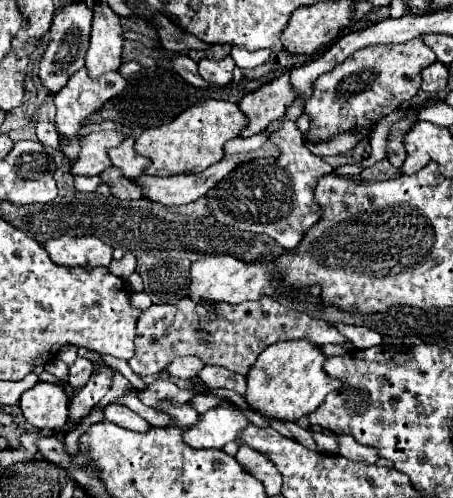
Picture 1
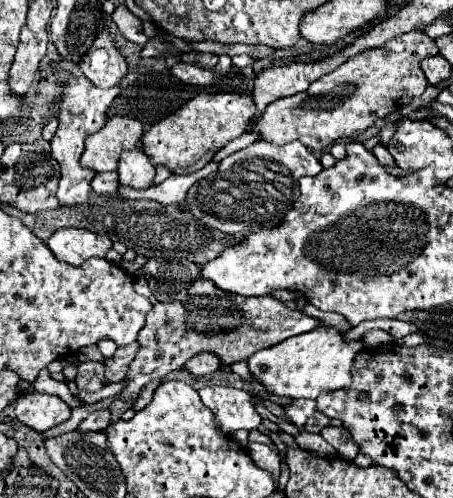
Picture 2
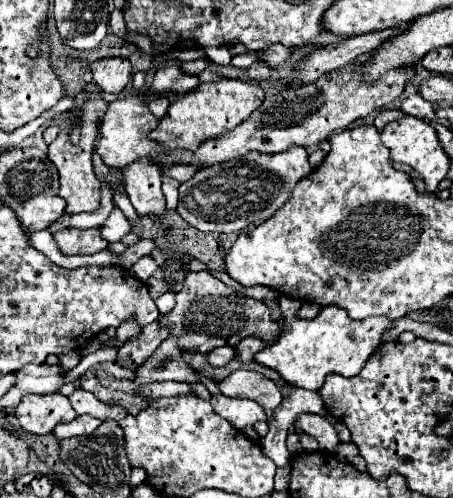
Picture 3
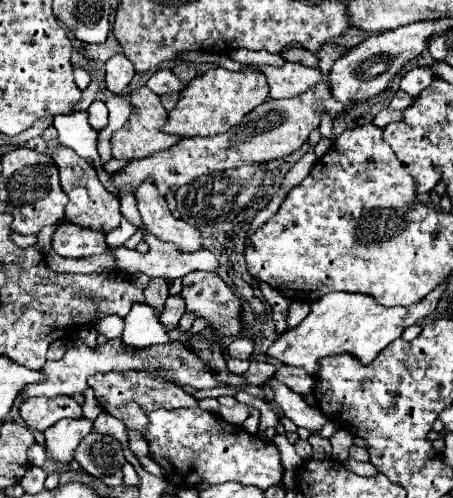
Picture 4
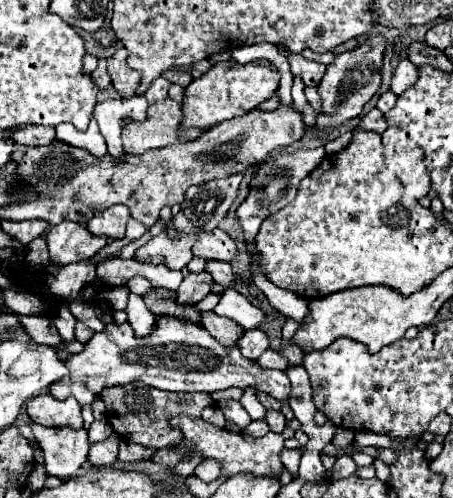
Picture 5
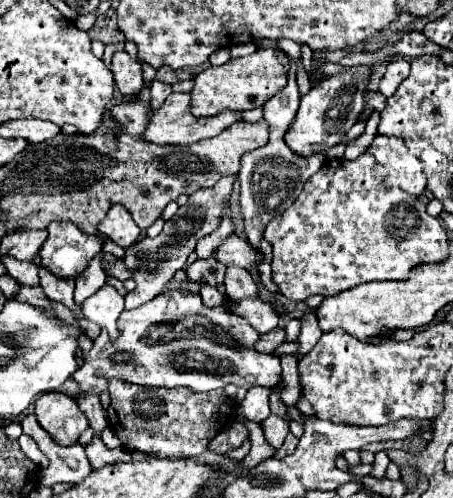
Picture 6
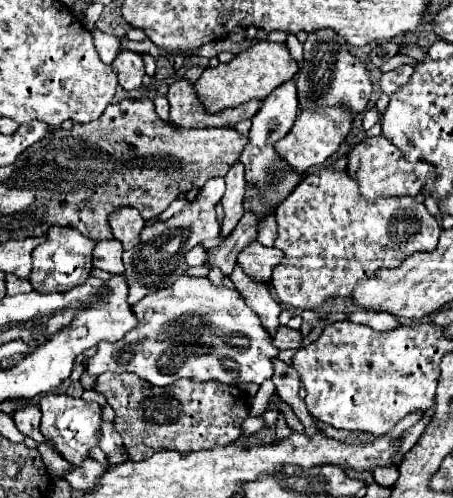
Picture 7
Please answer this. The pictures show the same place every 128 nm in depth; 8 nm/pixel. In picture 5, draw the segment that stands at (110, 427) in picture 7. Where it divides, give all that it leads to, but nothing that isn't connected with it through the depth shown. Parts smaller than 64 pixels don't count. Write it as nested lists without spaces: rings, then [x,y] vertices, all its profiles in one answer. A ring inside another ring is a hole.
[[[158,316],[154,334],[146,338],[136,338],[128,322],[120,326],[106,324],[104,332],[94,334],[80,354],[74,354],[66,360],[66,368],[70,374],[62,380],[56,380],[50,386],[50,394],[56,400],[74,396],[80,406],[92,404],[100,396],[102,388],[110,384],[128,384],[134,380],[170,392],[216,392],[238,386],[262,390],[282,404],[290,398],[290,380],[286,372],[264,370],[254,360],[244,360],[236,346],[226,350],[210,336],[206,328],[172,316]]]

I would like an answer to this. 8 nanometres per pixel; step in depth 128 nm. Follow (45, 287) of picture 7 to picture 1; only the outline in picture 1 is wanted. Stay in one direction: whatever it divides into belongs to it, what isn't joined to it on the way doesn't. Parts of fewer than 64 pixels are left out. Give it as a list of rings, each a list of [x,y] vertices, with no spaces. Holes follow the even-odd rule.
[[[60,236],[44,244],[50,260],[58,266],[82,266],[86,270],[108,266],[112,262],[112,248],[96,236]]]

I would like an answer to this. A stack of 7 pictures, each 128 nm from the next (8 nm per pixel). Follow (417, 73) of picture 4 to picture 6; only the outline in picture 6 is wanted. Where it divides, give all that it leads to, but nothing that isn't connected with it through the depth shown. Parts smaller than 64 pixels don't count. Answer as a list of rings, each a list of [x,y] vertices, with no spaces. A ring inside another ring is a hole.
[[[406,58],[392,60],[388,64],[388,70],[386,70],[382,82],[380,82],[380,92],[386,98],[390,98],[398,90],[398,86],[408,78],[408,74],[410,74],[410,60],[406,60]]]

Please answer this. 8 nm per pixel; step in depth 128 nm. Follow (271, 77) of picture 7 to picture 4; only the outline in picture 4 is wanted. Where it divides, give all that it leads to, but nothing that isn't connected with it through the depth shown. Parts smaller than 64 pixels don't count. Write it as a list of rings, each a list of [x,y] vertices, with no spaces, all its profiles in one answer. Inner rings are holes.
[[[212,68],[204,76],[196,76],[182,92],[174,106],[174,110],[168,114],[168,122],[162,126],[166,134],[176,134],[180,138],[190,136],[210,136],[210,134],[222,134],[228,132],[232,126],[238,126],[242,118],[252,112],[256,106],[266,102],[268,98],[268,82],[262,72],[258,70],[246,70],[246,72],[230,72],[226,68]]]

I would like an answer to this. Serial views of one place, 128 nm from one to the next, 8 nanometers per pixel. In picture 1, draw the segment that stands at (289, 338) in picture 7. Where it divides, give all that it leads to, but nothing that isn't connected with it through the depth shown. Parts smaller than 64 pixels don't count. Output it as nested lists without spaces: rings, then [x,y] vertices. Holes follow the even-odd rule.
[[[186,356],[186,358],[176,358],[168,364],[166,372],[170,376],[176,376],[176,378],[184,378],[184,380],[190,380],[194,376],[198,376],[198,372],[202,370],[204,364],[200,364],[200,360],[196,360],[194,356]]]

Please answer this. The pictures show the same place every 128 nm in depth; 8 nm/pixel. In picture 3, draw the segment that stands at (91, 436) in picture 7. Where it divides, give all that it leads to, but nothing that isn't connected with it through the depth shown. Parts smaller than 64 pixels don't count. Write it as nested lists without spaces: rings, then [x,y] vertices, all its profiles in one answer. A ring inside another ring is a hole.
[[[30,394],[16,406],[20,426],[32,434],[50,434],[56,424],[76,418],[70,400],[62,394]]]

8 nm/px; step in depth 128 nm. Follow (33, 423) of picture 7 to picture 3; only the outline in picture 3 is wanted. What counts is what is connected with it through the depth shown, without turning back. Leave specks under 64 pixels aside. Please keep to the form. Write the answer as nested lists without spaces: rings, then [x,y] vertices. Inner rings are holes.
[[[82,414],[82,416],[76,416],[72,422],[56,426],[52,434],[56,440],[64,440],[70,436],[84,436],[84,434],[92,434],[100,424],[102,424],[102,420],[98,420],[90,414]]]

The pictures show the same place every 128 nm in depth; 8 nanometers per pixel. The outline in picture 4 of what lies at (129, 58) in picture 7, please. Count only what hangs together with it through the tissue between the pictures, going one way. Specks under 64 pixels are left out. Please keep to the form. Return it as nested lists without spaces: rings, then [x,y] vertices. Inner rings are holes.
[[[124,54],[112,56],[104,64],[104,70],[106,70],[106,90],[110,90],[112,94],[122,94],[134,76],[134,66]]]

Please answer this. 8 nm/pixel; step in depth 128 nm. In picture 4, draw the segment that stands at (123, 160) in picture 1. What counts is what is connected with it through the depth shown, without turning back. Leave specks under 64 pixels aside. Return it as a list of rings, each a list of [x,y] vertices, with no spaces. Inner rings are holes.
[[[144,180],[140,188],[136,188],[134,196],[142,222],[154,236],[158,236],[164,242],[176,244],[180,250],[194,252],[202,248],[202,238],[198,228],[190,226],[184,220],[176,220],[170,214],[164,196],[156,190],[152,180]]]

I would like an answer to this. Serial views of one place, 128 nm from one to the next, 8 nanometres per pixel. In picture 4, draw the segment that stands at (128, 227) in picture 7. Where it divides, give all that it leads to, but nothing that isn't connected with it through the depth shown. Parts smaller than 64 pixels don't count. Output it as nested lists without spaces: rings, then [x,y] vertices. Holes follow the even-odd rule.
[[[56,144],[52,148],[52,160],[58,166],[60,172],[60,184],[62,190],[68,194],[70,202],[66,206],[66,220],[72,224],[80,224],[84,228],[96,228],[100,232],[110,232],[120,224],[120,202],[118,198],[114,198],[98,180],[96,168],[92,164],[92,160],[84,160],[80,158],[72,148],[64,146],[64,144]]]

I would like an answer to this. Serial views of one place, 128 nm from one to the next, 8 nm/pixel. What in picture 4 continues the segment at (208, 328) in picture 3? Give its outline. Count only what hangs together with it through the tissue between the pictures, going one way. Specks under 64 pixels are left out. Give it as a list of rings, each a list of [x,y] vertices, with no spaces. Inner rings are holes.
[[[190,272],[182,278],[180,296],[186,300],[186,312],[192,312],[196,318],[204,318],[208,328],[220,338],[236,338],[244,330],[242,324],[242,298],[224,284],[224,280],[214,272]]]

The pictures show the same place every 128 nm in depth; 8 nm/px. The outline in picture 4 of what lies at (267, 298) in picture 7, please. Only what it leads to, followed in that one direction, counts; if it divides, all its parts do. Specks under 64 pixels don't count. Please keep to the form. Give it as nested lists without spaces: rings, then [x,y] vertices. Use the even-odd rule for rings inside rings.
[[[142,224],[139,229],[144,236],[144,242],[150,246],[150,252],[148,254],[128,254],[130,270],[122,270],[122,272],[126,274],[144,272],[150,278],[166,278],[170,282],[190,274],[192,270],[216,272],[218,262],[210,250],[182,252],[178,246],[172,246],[170,242],[160,242]]]

